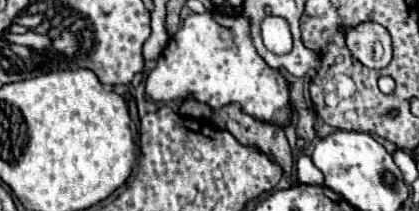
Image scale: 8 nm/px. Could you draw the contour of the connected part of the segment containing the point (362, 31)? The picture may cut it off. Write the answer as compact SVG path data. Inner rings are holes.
M360 23L348 33L346 39L352 55L366 67L382 69L388 61L388 45L392 45L390 33L378 23Z

